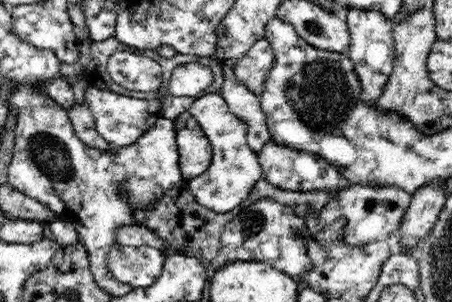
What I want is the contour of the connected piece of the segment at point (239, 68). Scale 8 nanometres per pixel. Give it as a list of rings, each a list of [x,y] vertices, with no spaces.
[[[266,37],[258,39],[250,50],[234,66],[235,78],[246,85],[254,94],[262,91],[262,82],[275,64],[274,51]]]

